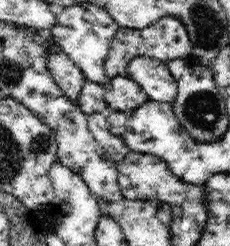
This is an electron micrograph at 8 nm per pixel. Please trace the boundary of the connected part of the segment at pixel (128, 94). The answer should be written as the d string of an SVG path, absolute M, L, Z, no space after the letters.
M127 75L110 78L104 88L105 101L111 111L132 112L136 107L151 101L141 86Z

